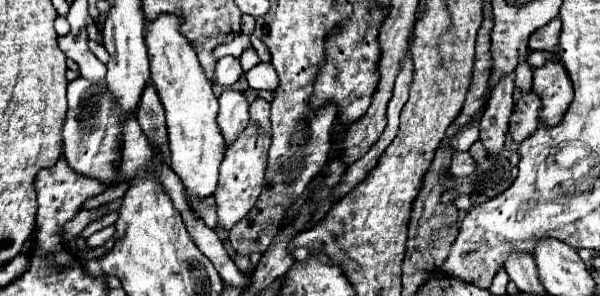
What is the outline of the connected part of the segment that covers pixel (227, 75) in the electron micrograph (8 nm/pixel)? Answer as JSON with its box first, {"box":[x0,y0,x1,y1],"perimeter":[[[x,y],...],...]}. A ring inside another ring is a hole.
{"box":[214,55,242,89],"perimeter":[[[226,55],[226,57],[218,59],[218,63],[214,67],[214,83],[222,85],[224,89],[232,87],[238,81],[240,73],[242,73],[240,61],[236,57],[232,57],[232,55]]]}

